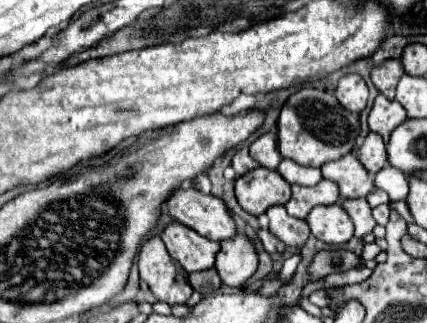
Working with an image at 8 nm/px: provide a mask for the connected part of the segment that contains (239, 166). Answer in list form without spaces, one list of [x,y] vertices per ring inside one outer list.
[[[240,148],[240,150],[234,154],[234,158],[232,158],[232,168],[236,170],[236,176],[242,176],[242,174],[246,174],[248,170],[258,168],[258,162],[250,158],[248,148]]]

